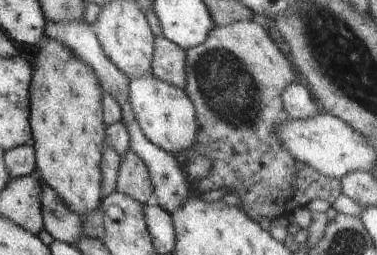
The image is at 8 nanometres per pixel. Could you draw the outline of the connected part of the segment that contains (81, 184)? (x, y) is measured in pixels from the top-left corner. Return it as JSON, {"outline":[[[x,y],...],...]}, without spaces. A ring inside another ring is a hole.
{"outline":[[[44,38],[39,43],[36,65],[30,83],[30,127],[36,170],[44,185],[52,188],[74,213],[88,215],[99,209],[102,200],[101,157],[105,144],[102,94],[96,73],[58,39]]]}

